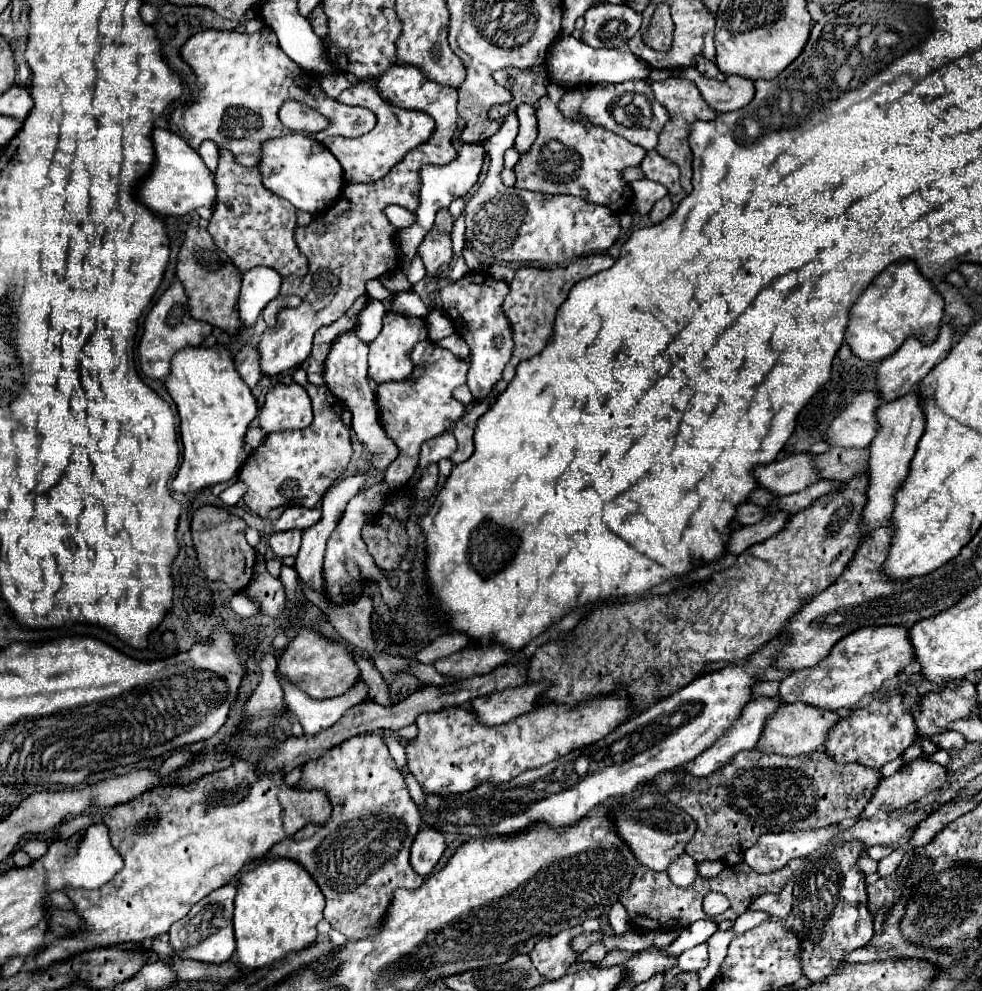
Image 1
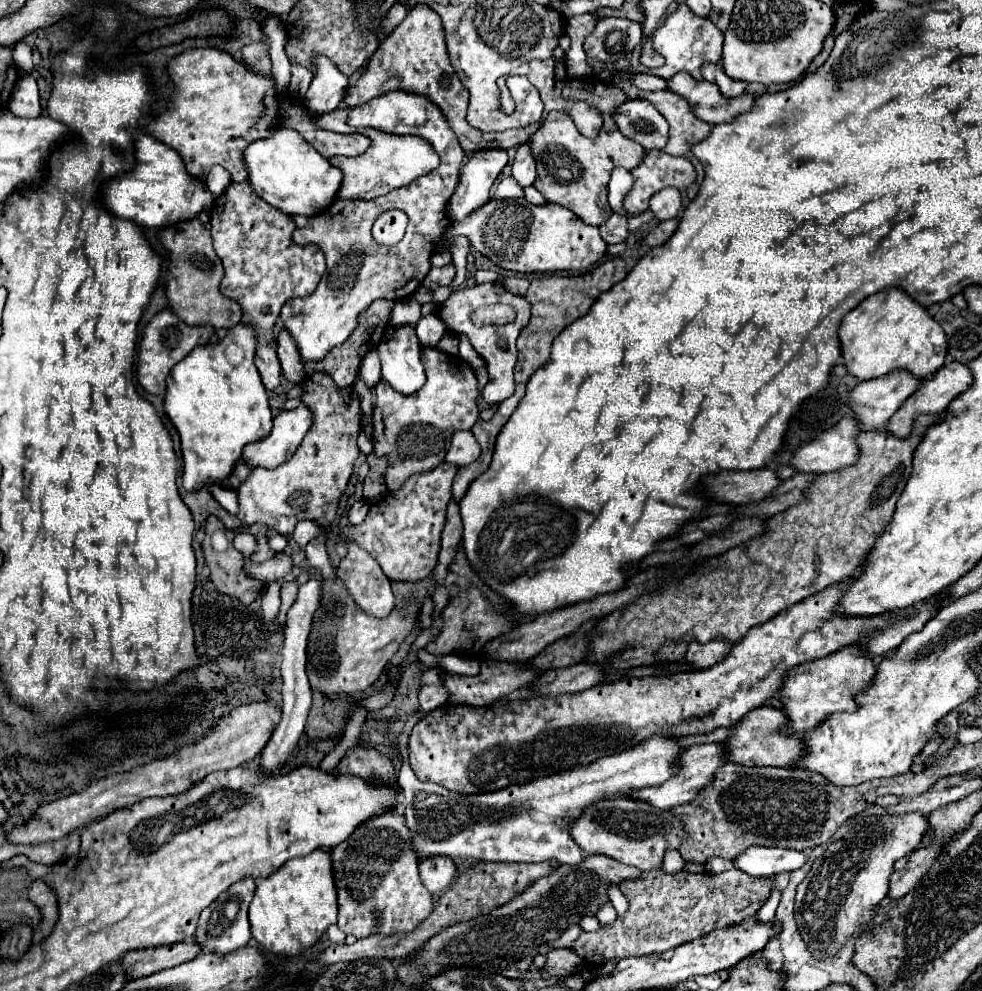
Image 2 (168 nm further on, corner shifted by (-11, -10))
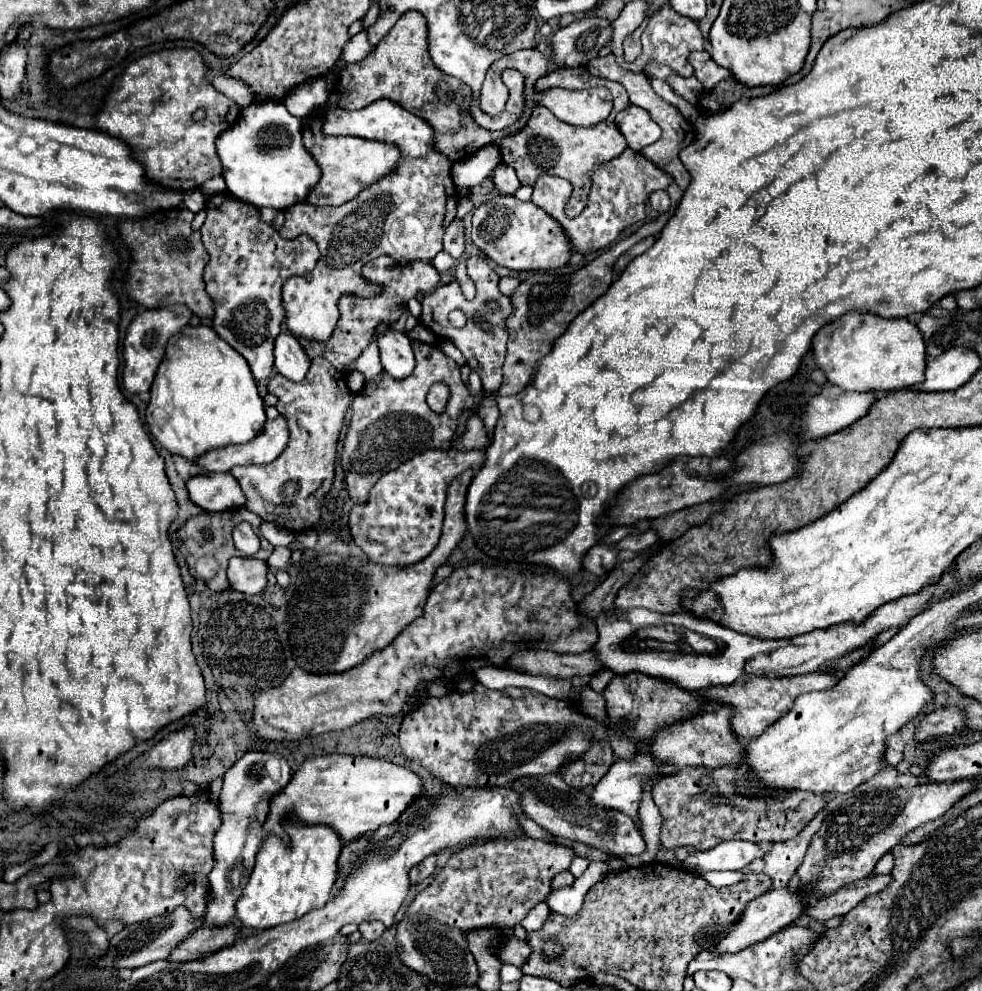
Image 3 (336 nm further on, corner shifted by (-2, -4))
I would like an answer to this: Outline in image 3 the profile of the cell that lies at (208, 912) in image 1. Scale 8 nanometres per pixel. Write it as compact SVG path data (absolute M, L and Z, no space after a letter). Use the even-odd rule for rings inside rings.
M249 750L239 758L223 778L223 814L227 814L227 822L215 834L215 870L209 874L211 882L211 898L207 902L205 926L225 926L235 916L235 902L241 898L243 888L251 876L255 866L255 854L261 848L263 840L259 838L259 822L267 816L267 802L273 794L277 794L289 780L291 768L281 758L275 758L277 766L273 766L273 754L257 754L257 750ZM283 764L285 770L279 770Z

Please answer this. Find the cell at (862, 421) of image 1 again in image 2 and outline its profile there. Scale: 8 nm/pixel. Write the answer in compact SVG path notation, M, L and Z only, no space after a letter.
M842 418L836 426L820 432L814 440L794 450L790 464L796 468L796 472L804 474L836 472L858 460L856 456L860 456L860 450L854 442L858 434L860 428L856 428L856 420Z

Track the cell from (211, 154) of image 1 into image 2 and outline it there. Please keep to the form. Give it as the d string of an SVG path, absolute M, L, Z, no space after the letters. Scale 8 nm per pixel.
M214 166L206 176L206 186L214 196L220 196L228 188L228 184L230 184L230 174L224 172L222 166Z

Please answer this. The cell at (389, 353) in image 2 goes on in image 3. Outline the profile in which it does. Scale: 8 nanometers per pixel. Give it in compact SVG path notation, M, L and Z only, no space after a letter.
M393 328L385 330L379 336L379 352L381 352L383 370L395 380L407 378L415 368L411 340L403 332L397 332Z

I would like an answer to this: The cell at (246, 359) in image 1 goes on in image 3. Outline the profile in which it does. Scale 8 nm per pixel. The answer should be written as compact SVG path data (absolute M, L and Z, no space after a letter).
M213 194L207 200L205 210L207 210L207 218L205 218L205 224L201 226L201 240L211 260L205 268L203 278L207 284L207 294L215 302L213 328L229 346L233 346L249 362L255 380L267 380L273 372L273 342L281 332L281 320L285 316L281 306L281 288L289 278L303 276L315 268L319 260L319 248L315 240L309 238L307 234L301 234L293 240L281 238L271 224L261 222L259 208L247 202L241 202L231 194Z

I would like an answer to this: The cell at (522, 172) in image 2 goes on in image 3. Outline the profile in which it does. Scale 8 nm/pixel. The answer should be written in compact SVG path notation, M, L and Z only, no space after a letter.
M499 164L493 170L493 182L501 194L515 194L515 190L521 186L515 168L507 166L507 164Z

